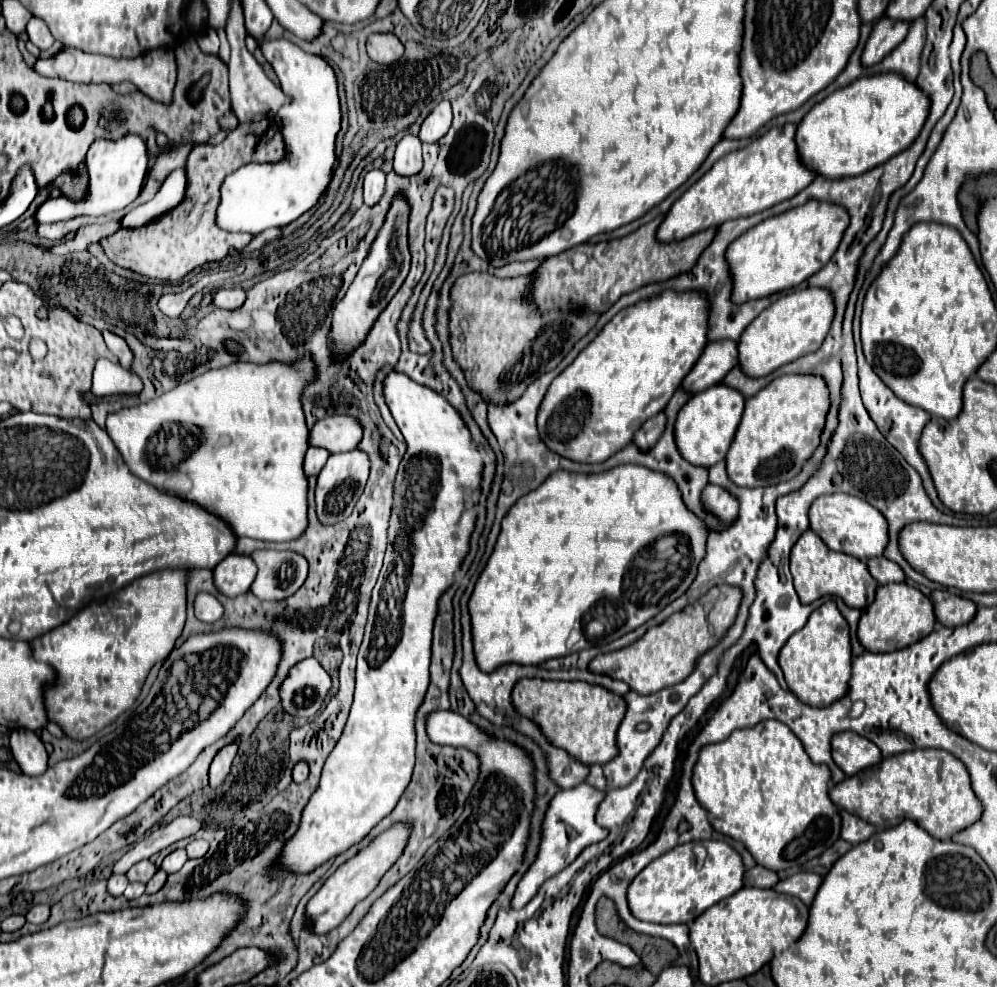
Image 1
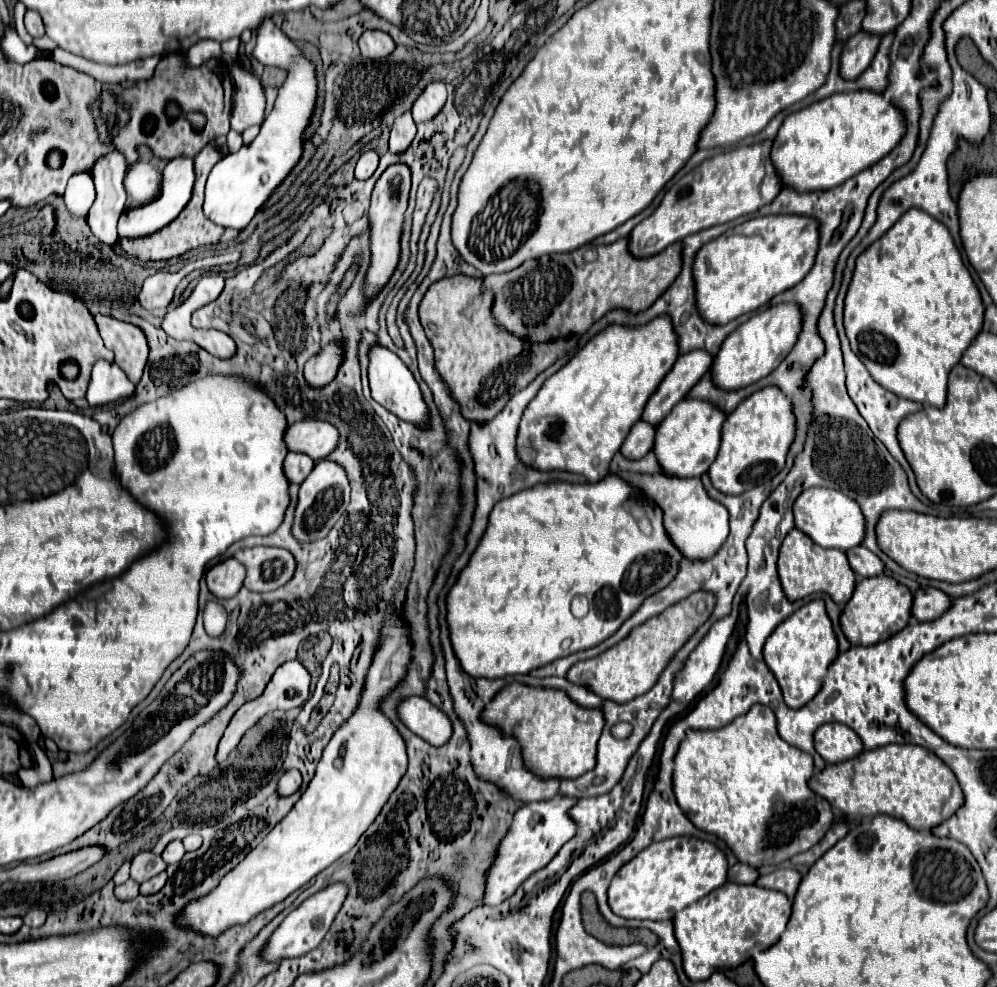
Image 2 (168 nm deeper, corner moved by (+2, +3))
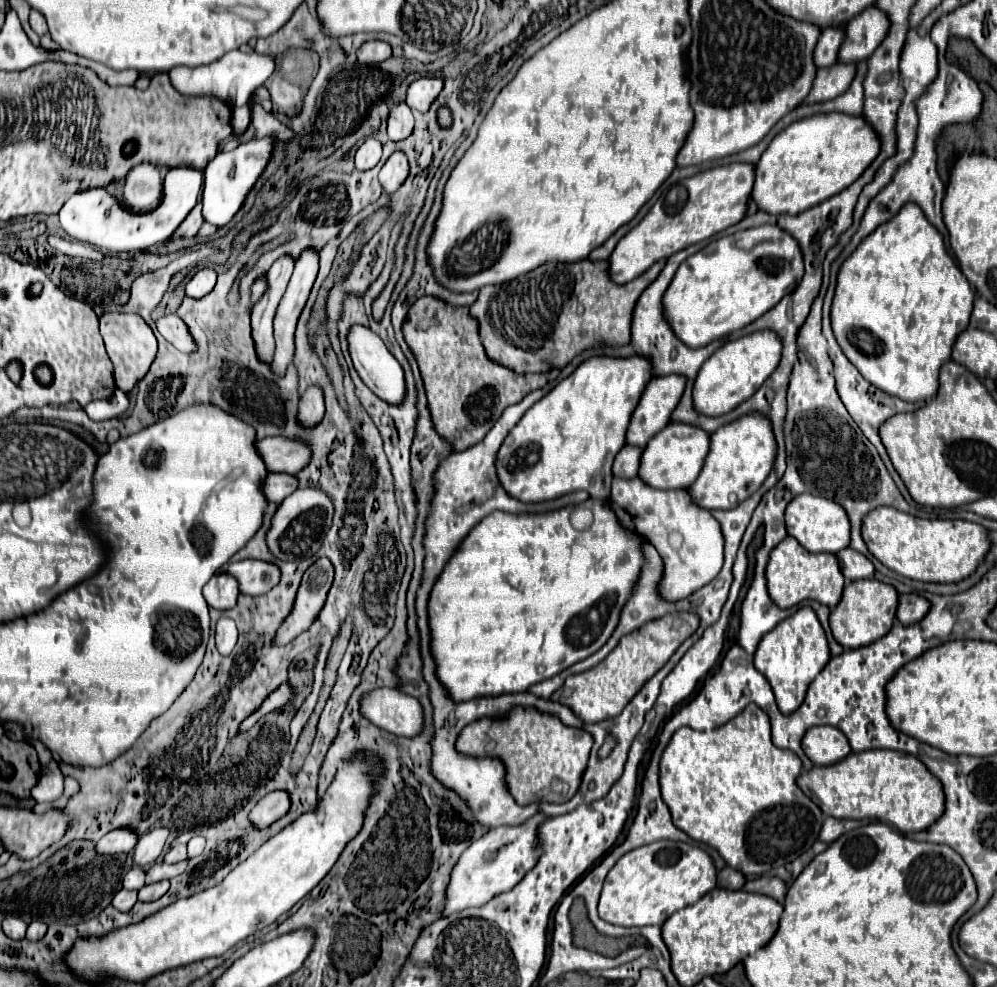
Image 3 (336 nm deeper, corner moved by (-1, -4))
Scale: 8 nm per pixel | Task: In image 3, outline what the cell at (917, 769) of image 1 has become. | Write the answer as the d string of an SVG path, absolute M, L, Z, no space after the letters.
M872 749L872 751L860 751L850 753L846 759L826 765L826 767L812 767L810 771L802 773L796 779L802 793L806 793L824 815L836 817L836 819L876 819L886 821L888 825L896 827L902 833L922 831L928 829L930 823L934 823L944 809L944 793L940 787L940 781L924 767L920 759L914 755L902 753L902 751L890 751L890 749Z

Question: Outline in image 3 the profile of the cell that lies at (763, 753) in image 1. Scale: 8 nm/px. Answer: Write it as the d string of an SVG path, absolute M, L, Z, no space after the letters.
M748 705L730 723L714 731L694 731L680 727L660 759L660 793L668 803L672 821L690 839L710 845L722 859L744 875L762 875L774 867L782 867L808 851L816 841L822 827L822 811L798 789L796 777L802 771L802 761L788 749L774 747L770 741L770 719L758 709Z

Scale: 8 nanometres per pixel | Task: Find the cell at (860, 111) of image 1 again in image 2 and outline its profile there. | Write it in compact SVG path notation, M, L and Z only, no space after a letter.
M839 92L789 114L775 136L771 158L783 184L799 192L827 190L887 156L903 140L905 130L903 110L895 108L881 92Z

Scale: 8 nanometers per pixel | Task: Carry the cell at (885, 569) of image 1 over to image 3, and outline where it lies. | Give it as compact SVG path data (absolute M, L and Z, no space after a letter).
M850 547L838 551L836 557L838 557L840 571L842 571L842 575L844 575L844 579L848 583L856 581L856 579L866 579L866 577L874 575L872 563L862 553L858 553L858 551L850 549Z

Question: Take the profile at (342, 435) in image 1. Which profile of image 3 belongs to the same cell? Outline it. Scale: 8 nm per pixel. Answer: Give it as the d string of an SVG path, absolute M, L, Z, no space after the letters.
M264 437L258 439L256 445L258 455L262 455L262 461L270 473L294 475L310 461L310 449L302 441L286 437Z

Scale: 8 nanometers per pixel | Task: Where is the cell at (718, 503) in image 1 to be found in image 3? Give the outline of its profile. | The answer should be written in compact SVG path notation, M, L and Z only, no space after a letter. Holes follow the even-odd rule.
M638 477L614 479L608 505L624 529L648 539L660 553L664 561L664 571L658 583L658 595L662 595L664 601L680 601L684 597L690 597L694 591L710 583L722 569L724 535L720 531L720 523L710 515L710 511L696 507L690 501L688 491L652 489L644 485ZM670 533L682 535L682 545L678 549L670 545Z

